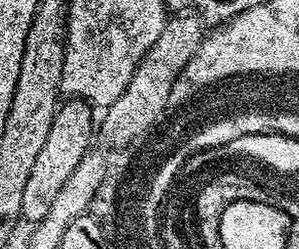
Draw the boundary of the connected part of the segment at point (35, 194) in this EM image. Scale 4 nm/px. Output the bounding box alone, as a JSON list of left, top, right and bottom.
[20,98,96,225]

